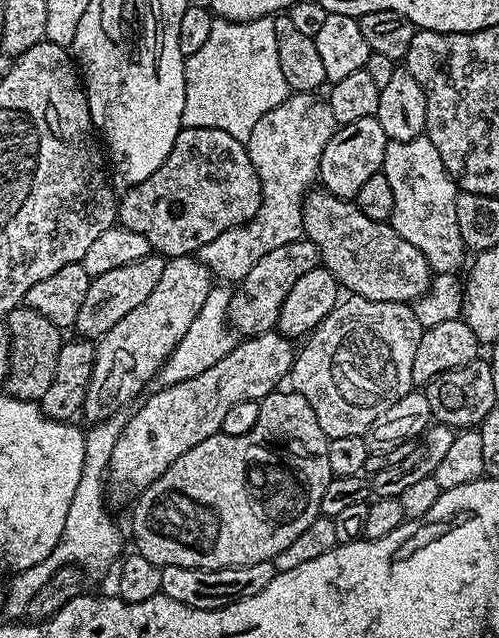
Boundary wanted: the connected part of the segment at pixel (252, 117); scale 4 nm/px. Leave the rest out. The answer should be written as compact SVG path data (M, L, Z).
M274 17L255 18L249 22L213 21L210 40L198 48L198 52L186 58L186 104L182 108L182 127L218 128L230 132L239 142L247 143L254 124L274 108L287 100L290 93L286 76L282 76L282 64L278 64L278 44L274 40Z

